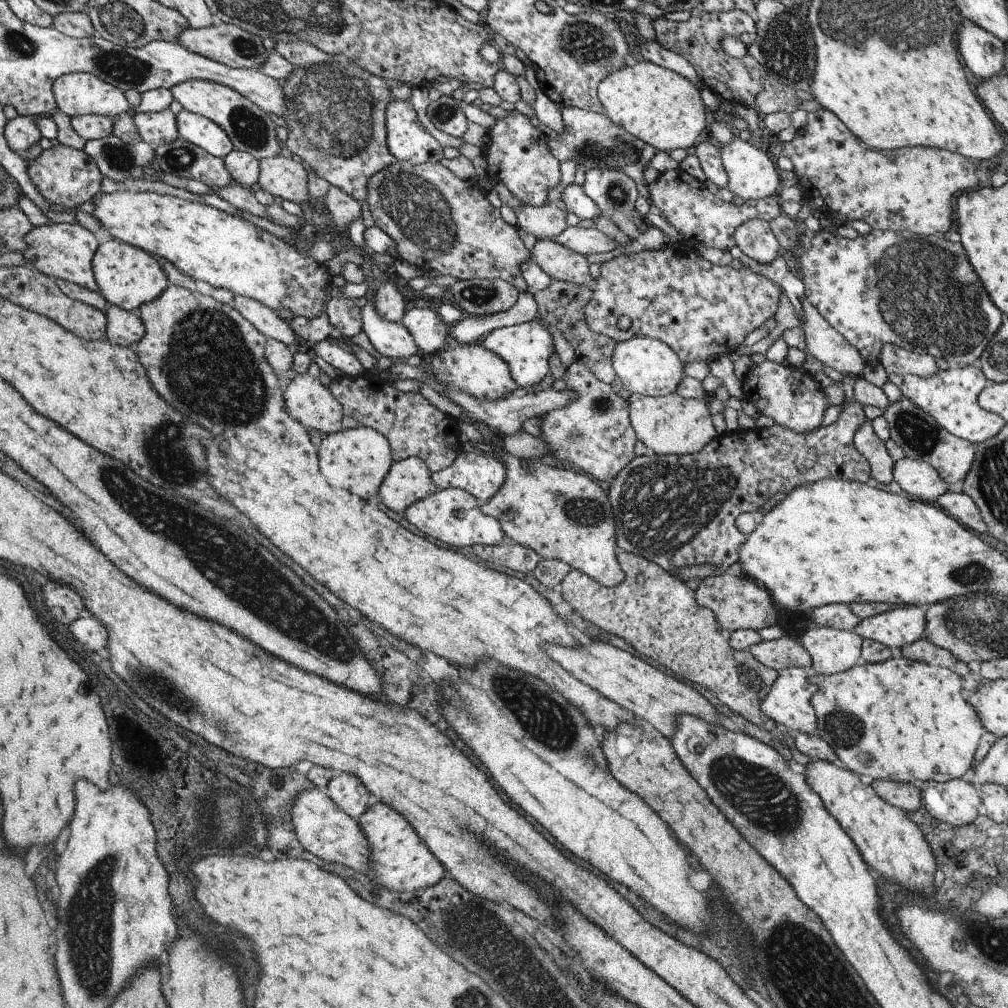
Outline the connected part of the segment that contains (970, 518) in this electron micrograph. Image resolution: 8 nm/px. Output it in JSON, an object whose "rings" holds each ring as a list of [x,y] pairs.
{"rings":[[[949,491],[938,496],[934,504],[962,526],[972,528],[974,532],[980,532],[980,534],[986,532],[986,524],[982,522],[982,516],[978,514],[978,506],[974,504],[974,500],[968,494],[964,492],[955,494]]]}

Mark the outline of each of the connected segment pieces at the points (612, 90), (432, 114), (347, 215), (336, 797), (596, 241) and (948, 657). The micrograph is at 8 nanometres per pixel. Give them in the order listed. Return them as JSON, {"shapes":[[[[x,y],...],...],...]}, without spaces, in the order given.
{"shapes":[[[[640,58],[638,64],[612,72],[598,84],[597,94],[603,112],[614,125],[659,152],[669,154],[678,148],[696,146],[707,135],[706,108],[701,92],[690,80],[654,62]]],[[[442,95],[436,102],[430,102],[427,116],[438,130],[456,138],[464,136],[469,121],[461,108],[461,100],[455,96]]],[[[333,185],[326,192],[323,204],[333,217],[333,225],[340,230],[346,229],[350,222],[358,220],[362,215],[360,202]]],[[[339,774],[327,787],[329,798],[352,819],[358,820],[366,813],[370,792],[356,776]]],[[[567,226],[566,230],[560,236],[554,236],[553,240],[584,257],[588,254],[604,254],[618,248],[616,240],[612,240],[597,228]]],[[[925,637],[914,642],[914,644],[910,644],[910,646],[904,646],[904,648],[902,648],[902,655],[910,660],[937,665],[952,670],[961,677],[971,672],[966,663],[952,656],[948,650],[935,646]]]]}

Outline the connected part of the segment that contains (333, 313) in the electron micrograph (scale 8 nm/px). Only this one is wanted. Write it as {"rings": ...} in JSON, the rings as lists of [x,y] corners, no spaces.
{"rings":[[[329,298],[326,302],[324,313],[330,325],[335,327],[346,338],[353,338],[362,332],[362,316],[360,308],[354,304],[352,299],[348,298]]]}

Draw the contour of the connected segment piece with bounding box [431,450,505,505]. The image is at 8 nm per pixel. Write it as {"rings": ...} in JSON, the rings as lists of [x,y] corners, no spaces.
{"rings":[[[461,450],[450,466],[432,473],[431,480],[440,490],[466,490],[482,505],[493,498],[504,483],[505,469],[497,455]]]}

